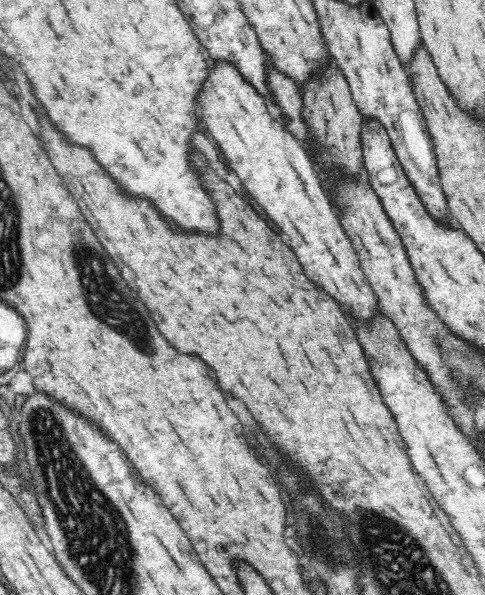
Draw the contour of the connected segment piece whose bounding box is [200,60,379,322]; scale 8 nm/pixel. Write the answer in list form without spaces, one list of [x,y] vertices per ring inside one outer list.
[[[227,60],[209,61],[208,78],[200,90],[202,120],[206,122],[211,140],[216,140],[224,158],[228,158],[230,168],[236,172],[248,194],[266,210],[266,214],[276,222],[284,234],[290,236],[290,246],[304,268],[304,274],[318,288],[329,294],[340,306],[348,319],[368,322],[379,312],[379,304],[371,284],[367,281],[359,257],[351,244],[350,237],[342,228],[327,193],[321,187],[313,162],[304,146],[276,121],[270,114],[265,100],[257,90],[243,80],[238,69]]]

